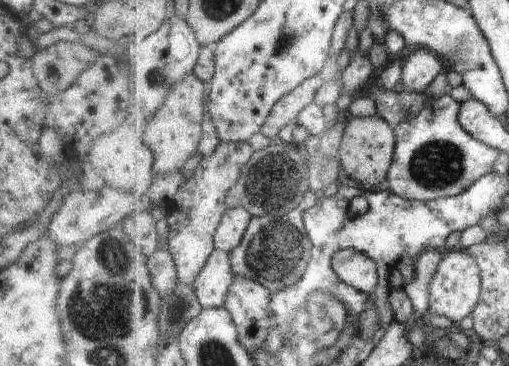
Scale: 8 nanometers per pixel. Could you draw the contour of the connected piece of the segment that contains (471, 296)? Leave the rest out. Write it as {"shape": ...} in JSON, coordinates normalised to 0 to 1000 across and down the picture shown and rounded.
{"shape":[[[914,680],[880,683],[843,779],[847,803],[843,855],[884,869],[898,893],[916,866],[927,866],[943,836],[949,795],[947,735],[939,713]]]}

